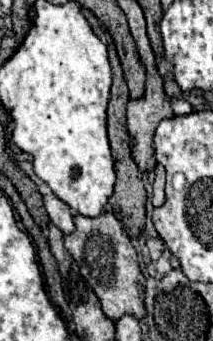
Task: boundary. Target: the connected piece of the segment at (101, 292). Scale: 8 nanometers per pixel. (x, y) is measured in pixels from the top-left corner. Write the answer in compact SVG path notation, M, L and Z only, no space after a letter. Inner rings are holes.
M103 211L97 217L73 215L75 231L65 235L65 249L73 255L73 259L81 267L81 275L95 289L103 311L107 317L117 321L123 313L131 313L133 317L143 317L143 285L145 277L139 271L137 253L125 233L123 225L115 219L113 213Z

